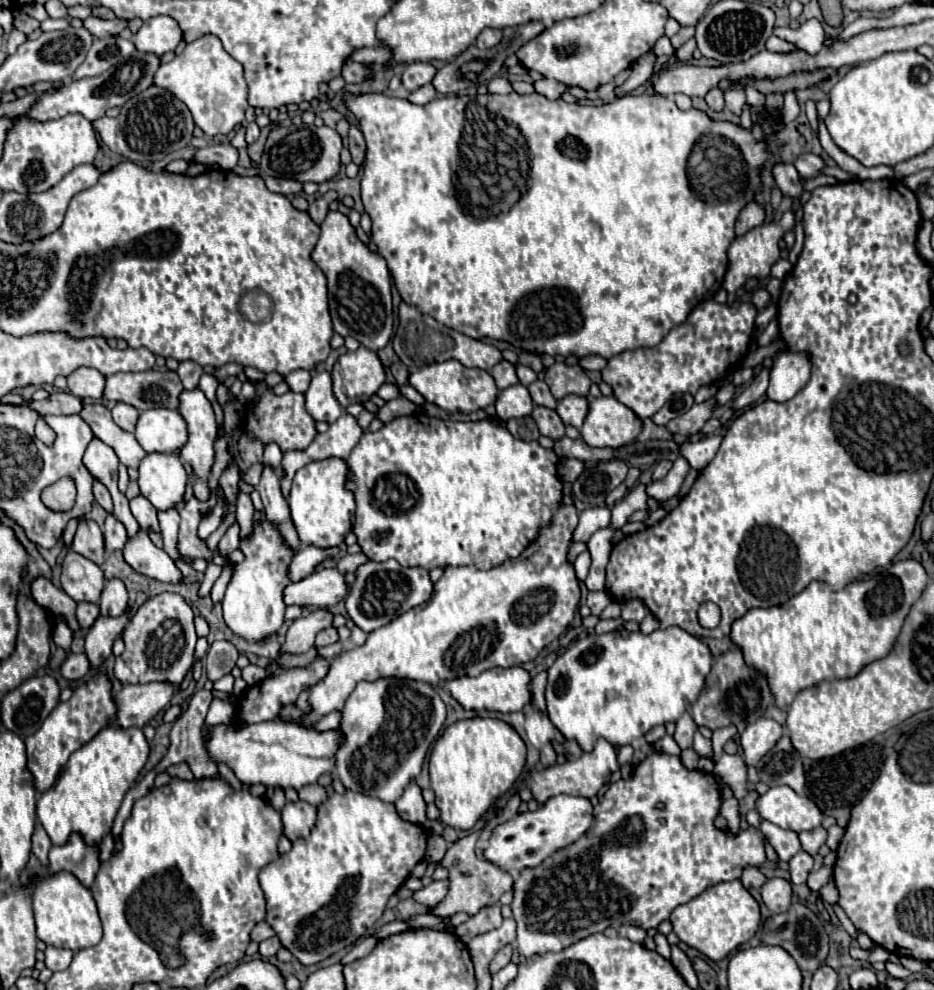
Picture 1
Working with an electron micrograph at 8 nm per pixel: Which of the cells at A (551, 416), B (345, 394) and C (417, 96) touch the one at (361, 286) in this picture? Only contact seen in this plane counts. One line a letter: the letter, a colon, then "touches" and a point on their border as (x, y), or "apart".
A: apart
B: touches (369, 349)
C: apart

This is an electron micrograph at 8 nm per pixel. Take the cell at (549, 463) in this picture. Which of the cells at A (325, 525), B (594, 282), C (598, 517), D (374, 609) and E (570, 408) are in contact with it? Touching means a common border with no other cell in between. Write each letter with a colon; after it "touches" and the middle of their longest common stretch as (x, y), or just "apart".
A: touches (351, 492)
B: apart
C: apart
D: touches (400, 564)
E: apart

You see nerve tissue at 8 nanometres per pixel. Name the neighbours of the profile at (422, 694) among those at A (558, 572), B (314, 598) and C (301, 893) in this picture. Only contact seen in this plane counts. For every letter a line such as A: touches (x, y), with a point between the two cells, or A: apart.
A: touches (388, 677)
B: apart
C: touches (369, 795)

